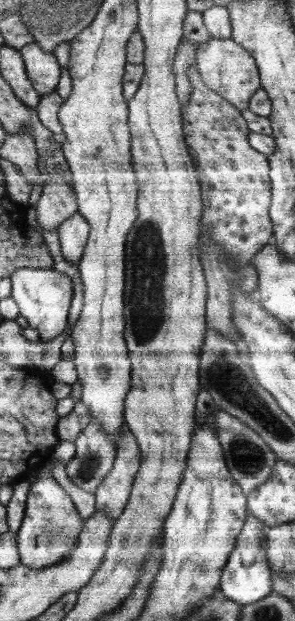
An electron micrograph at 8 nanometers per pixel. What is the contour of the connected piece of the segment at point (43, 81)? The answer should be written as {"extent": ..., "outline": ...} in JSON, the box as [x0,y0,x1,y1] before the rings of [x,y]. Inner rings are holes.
{"extent":[21,42,62,95],"outline":[[[35,42],[26,44],[21,50],[26,74],[39,95],[56,92],[60,82],[62,66],[53,53],[47,53]]]}

